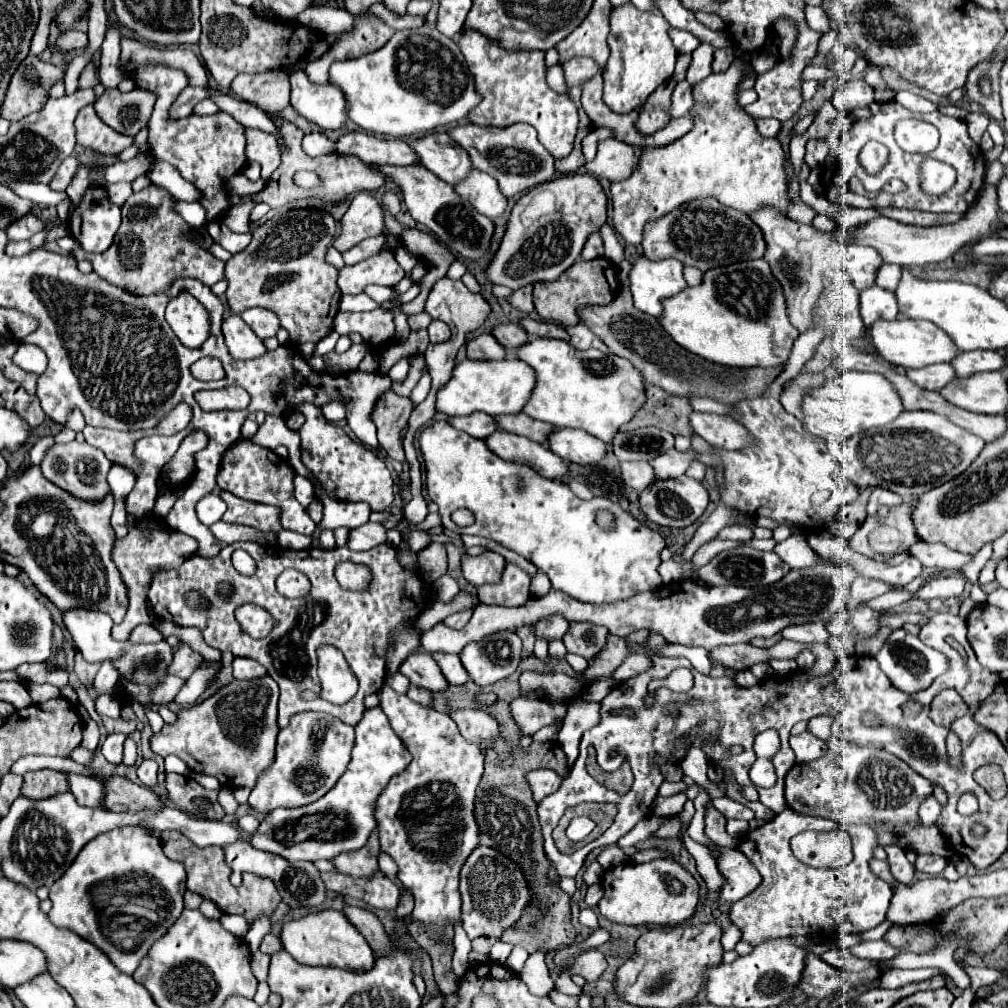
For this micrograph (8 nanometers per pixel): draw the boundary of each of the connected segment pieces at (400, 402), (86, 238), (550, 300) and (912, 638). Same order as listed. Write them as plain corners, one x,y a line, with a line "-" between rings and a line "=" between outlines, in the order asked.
386,391
378,397
370,419
374,421
378,429
378,441
386,449
386,453
404,463
404,449
400,445
398,433
406,425
408,417
412,413
412,403
406,397
398,397
394,391
=
90,185
82,201
90,201
90,207
80,211
80,217
74,211
68,229
86,253
102,253
110,247
120,225
120,207
108,203
106,189
100,185
=
604,257
594,259
594,261
578,259
556,281
550,281
550,283
538,281
538,283
534,283
534,307
536,307
538,315
544,321
552,321
552,323
560,325
562,329
574,327
574,325
580,323
580,317
578,317
580,307
608,305
616,297
616,287
614,285
618,285
618,281
614,277
612,261
608,261
=
902,627
894,629
890,633
884,647
876,653
876,661
880,663
880,669
890,677
890,681
906,693
926,689
926,685
930,685
930,681
934,681
934,677
942,675
948,669
948,661
946,661
946,657
942,657
942,653
926,647
916,635
908,635

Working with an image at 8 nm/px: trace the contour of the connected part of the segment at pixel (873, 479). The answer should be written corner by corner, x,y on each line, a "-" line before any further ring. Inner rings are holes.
904,411
896,421
882,429
850,437
840,451
840,467
862,489
880,485
904,499
918,497
930,489
952,481
970,467
974,457
984,449
984,439
954,425
948,417
932,411
-
850,447
850,449
846,449
-
864,447
864,449
852,449

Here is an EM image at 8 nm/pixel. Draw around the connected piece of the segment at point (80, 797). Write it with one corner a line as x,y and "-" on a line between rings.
66,773
66,779
68,779
68,787
70,787
72,795
76,797
78,804
89,807
104,807
104,789
98,779
78,775
78,773

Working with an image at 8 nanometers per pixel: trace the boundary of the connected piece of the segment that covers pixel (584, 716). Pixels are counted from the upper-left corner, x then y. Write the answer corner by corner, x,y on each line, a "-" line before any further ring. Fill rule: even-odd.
576,699
572,705
568,705
568,713
562,721
562,729
558,733
558,741
566,753
566,763
568,763
568,771
574,765
574,761
578,759
578,743
580,737
586,729
590,729
592,725
598,723
600,715
598,715
600,703
586,703
582,699

